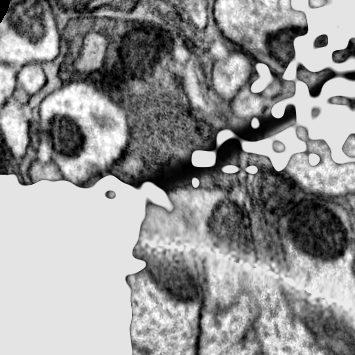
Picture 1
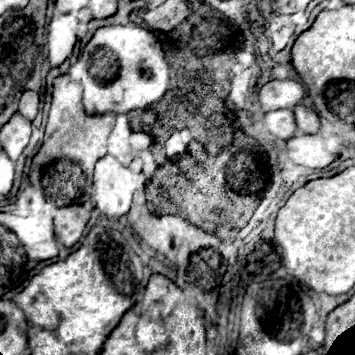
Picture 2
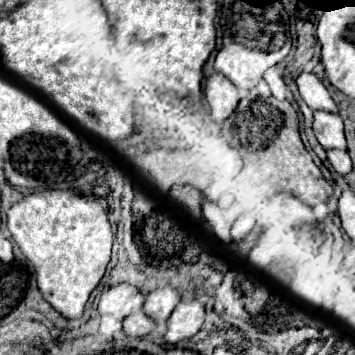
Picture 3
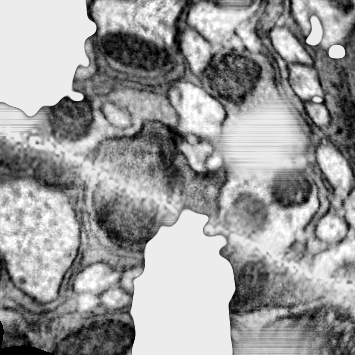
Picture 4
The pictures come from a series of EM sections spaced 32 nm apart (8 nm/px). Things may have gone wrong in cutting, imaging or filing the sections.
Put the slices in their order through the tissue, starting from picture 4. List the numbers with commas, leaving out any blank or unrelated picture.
4, 3, 2, 1

